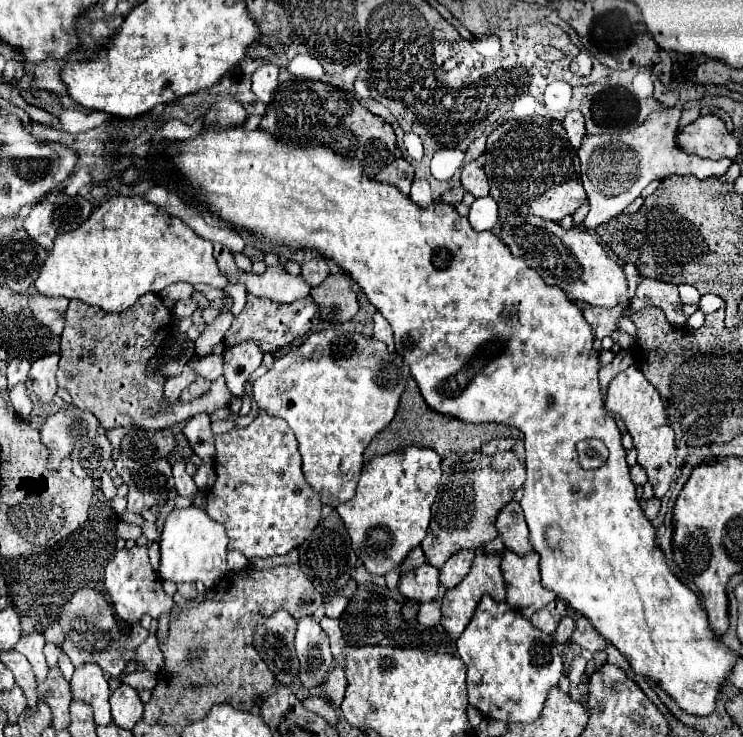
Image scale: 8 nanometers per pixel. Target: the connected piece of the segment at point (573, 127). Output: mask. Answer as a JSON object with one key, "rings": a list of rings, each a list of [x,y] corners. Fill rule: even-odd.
{"rings":[[[570,111],[564,121],[562,121],[564,129],[566,129],[566,135],[568,135],[568,141],[574,149],[580,147],[580,141],[582,137],[586,135],[586,129],[584,129],[584,117],[580,111]]]}

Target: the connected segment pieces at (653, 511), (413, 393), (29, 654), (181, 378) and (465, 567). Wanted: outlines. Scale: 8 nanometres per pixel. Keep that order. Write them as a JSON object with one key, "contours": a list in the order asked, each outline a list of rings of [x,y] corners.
{"contours":[[[[652,497],[652,499],[648,499],[648,501],[642,501],[642,511],[644,511],[644,515],[652,521],[652,519],[658,515],[658,511],[660,511],[660,499]]],[[[408,379],[408,385],[406,385],[406,391],[402,393],[396,417],[392,419],[392,423],[380,435],[376,435],[372,439],[372,443],[368,445],[368,449],[364,453],[364,461],[368,463],[376,455],[386,455],[386,453],[392,453],[392,451],[400,451],[408,445],[430,447],[440,457],[448,457],[452,453],[474,453],[474,451],[480,451],[480,447],[486,441],[492,441],[492,439],[498,439],[498,437],[512,437],[512,427],[498,425],[498,423],[474,425],[474,423],[464,423],[464,421],[460,421],[456,417],[450,417],[450,415],[440,415],[426,405],[424,397],[420,395],[420,389],[418,389],[416,381]]],[[[30,633],[26,637],[22,637],[18,643],[16,643],[16,651],[20,651],[34,667],[34,673],[36,673],[36,679],[38,681],[44,681],[44,677],[48,675],[48,665],[44,661],[44,653],[42,653],[42,647],[44,647],[44,635],[42,633]]],[[[186,365],[184,371],[182,371],[178,377],[166,379],[166,383],[164,383],[164,397],[166,397],[168,405],[174,405],[174,403],[178,401],[180,393],[182,393],[194,379],[196,379],[196,373],[192,371],[190,365]]],[[[458,551],[452,559],[448,559],[444,563],[444,567],[440,569],[440,583],[446,589],[456,587],[470,571],[470,565],[474,561],[474,551]]]]}

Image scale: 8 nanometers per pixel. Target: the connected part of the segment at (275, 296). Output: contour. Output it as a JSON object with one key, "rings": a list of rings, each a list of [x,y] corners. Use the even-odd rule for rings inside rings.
{"rings":[[[266,267],[262,275],[242,273],[242,283],[248,293],[280,303],[292,303],[310,293],[310,285],[300,275],[290,275],[282,267]]]}

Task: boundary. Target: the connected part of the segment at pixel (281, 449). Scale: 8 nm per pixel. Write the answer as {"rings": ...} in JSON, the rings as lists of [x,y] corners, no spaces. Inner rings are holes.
{"rings":[[[264,409],[258,411],[258,417],[248,427],[234,427],[226,433],[216,435],[216,457],[214,457],[216,481],[206,493],[206,513],[224,525],[228,535],[228,549],[240,551],[246,559],[252,557],[272,557],[286,555],[304,543],[316,525],[320,523],[320,497],[306,483],[302,475],[302,459],[298,453],[298,441],[292,429],[276,419]]]}

